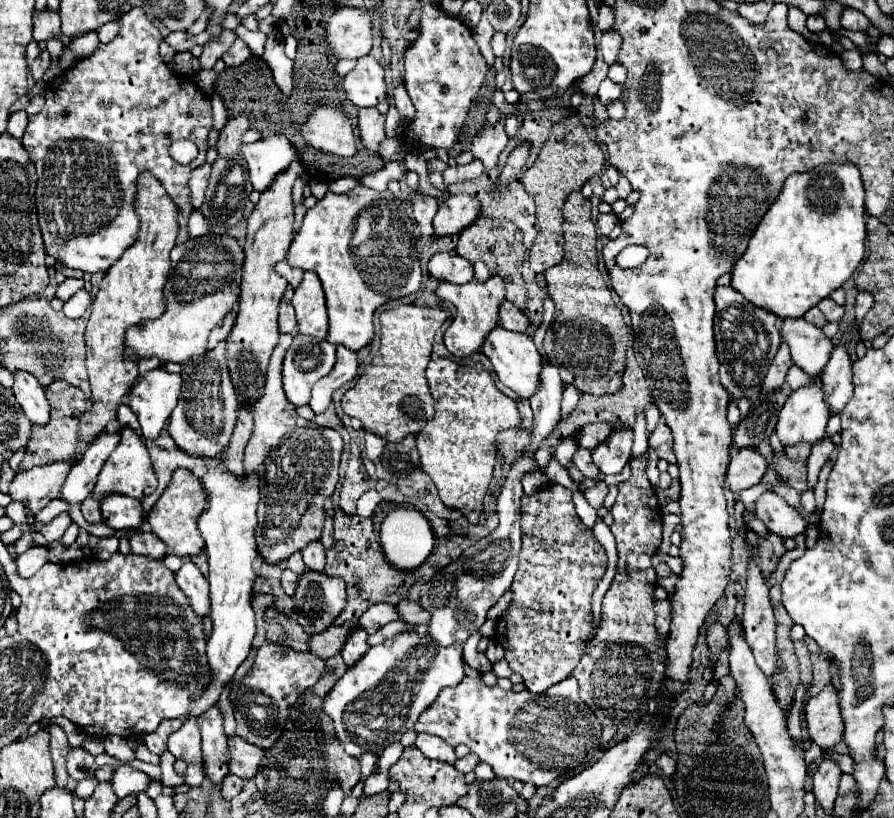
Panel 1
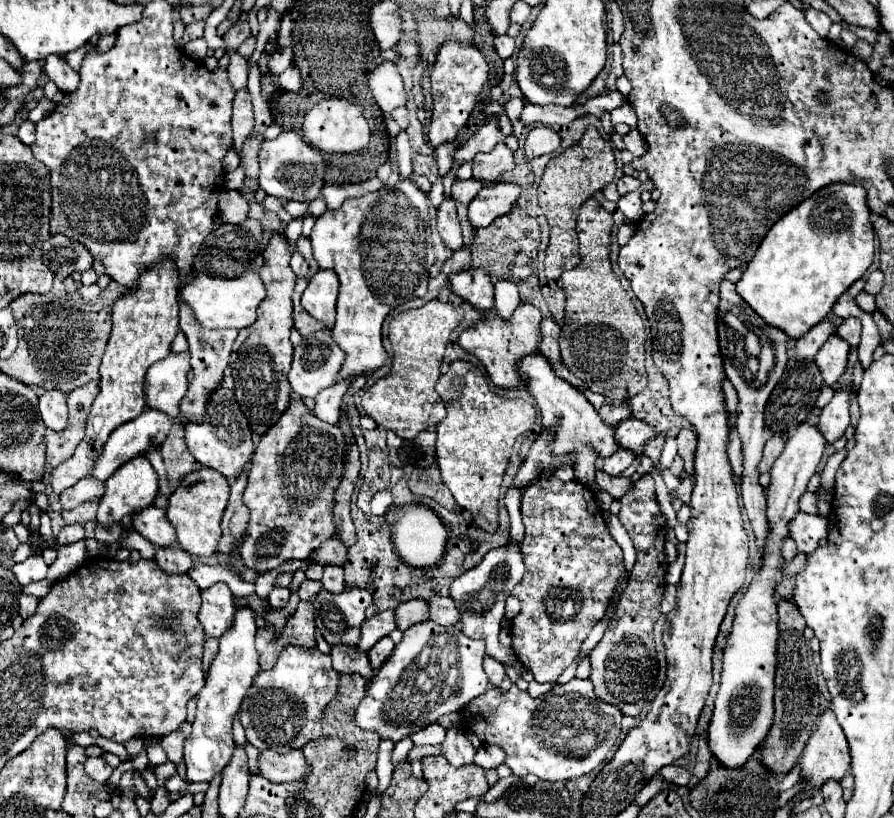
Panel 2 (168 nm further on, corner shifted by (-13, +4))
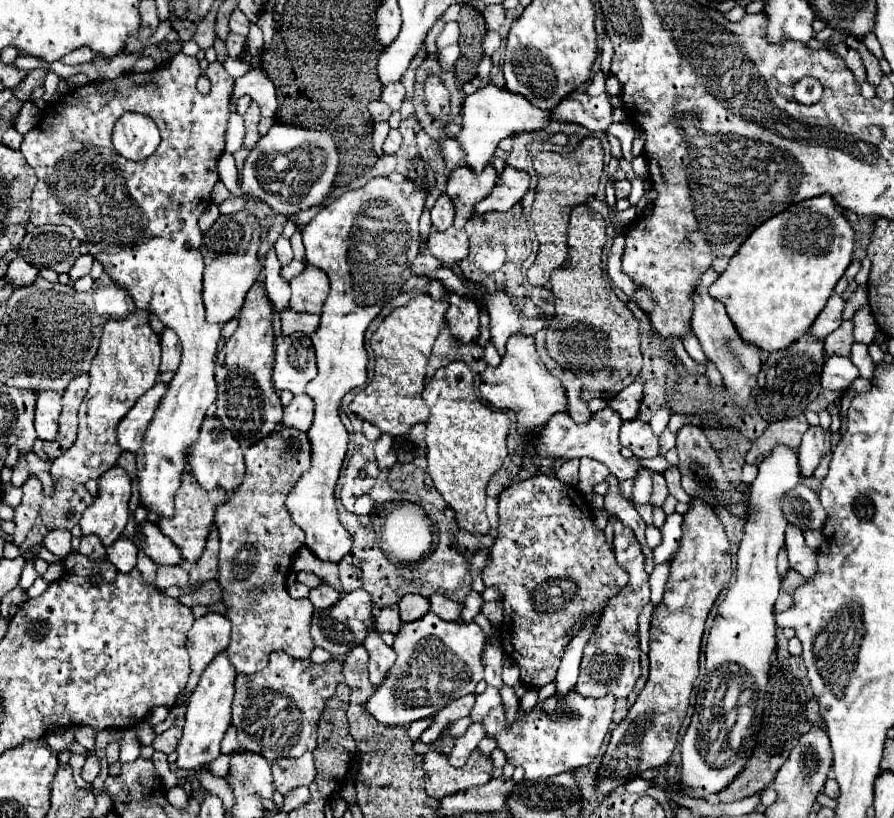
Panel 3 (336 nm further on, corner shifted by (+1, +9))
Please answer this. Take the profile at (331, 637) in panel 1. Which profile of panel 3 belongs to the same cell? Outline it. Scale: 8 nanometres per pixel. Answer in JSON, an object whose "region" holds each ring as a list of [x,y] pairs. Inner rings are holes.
{"region":[[[390,605],[390,607],[380,609],[380,615],[378,615],[376,621],[374,621],[374,629],[376,629],[378,633],[382,633],[382,631],[390,631],[390,633],[396,635],[400,627],[402,627],[402,621],[400,621],[398,607],[396,607],[396,605]]]}

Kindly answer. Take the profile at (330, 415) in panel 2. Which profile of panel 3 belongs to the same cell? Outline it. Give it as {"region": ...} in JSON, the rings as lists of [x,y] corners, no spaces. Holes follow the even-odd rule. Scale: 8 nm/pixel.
{"region":[[[296,395],[288,407],[284,407],[282,427],[292,427],[298,431],[308,431],[314,417],[314,401],[308,395]]]}

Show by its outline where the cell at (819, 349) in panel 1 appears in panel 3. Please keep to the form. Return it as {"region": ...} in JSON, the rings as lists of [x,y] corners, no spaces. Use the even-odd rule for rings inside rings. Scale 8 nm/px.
{"region":[[[826,357],[824,369],[822,369],[824,389],[846,391],[858,377],[860,377],[860,371],[848,357]]]}

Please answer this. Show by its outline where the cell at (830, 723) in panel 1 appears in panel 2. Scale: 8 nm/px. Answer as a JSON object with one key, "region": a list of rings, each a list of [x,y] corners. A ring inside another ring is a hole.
{"region":[[[832,710],[820,714],[820,724],[810,736],[802,754],[802,778],[810,780],[810,786],[822,786],[828,778],[842,780],[848,772],[848,742]]]}

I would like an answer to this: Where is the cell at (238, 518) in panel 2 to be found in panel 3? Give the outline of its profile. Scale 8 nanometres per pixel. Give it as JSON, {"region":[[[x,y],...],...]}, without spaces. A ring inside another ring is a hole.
{"region":[[[212,527],[204,555],[190,567],[190,587],[216,579],[216,571],[218,571],[218,531],[216,527]]]}

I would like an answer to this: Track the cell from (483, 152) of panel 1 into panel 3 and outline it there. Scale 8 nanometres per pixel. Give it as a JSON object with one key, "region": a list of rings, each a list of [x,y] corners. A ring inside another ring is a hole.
{"region":[[[460,165],[452,171],[446,193],[450,195],[454,209],[456,209],[454,227],[460,229],[466,225],[466,221],[474,213],[474,205],[478,201],[482,201],[482,197],[490,195],[494,183],[496,183],[496,169],[492,165],[488,165],[480,175],[472,173],[464,165]]]}

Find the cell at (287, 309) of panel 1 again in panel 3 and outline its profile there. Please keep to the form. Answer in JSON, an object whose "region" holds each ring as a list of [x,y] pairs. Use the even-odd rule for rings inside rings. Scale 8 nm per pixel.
{"region":[[[286,309],[280,313],[282,315],[282,333],[290,335],[294,331],[312,335],[318,325],[320,325],[320,315],[310,315],[310,313],[296,313],[292,309]]]}

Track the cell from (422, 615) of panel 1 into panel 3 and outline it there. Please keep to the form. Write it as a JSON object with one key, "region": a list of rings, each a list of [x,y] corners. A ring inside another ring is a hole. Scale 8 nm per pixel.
{"region":[[[434,593],[434,595],[430,597],[430,607],[432,607],[432,611],[434,611],[438,617],[442,617],[442,619],[446,619],[446,621],[458,621],[458,619],[460,619],[462,603],[456,603],[456,601],[452,601],[452,599],[446,599],[446,597],[440,595],[440,593]]]}

